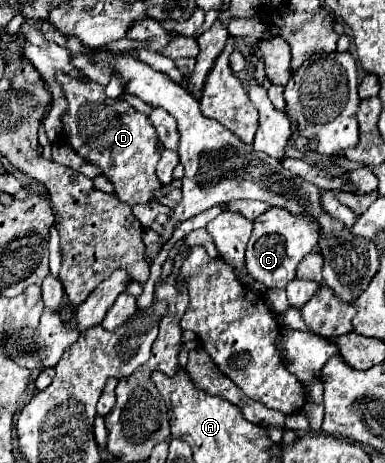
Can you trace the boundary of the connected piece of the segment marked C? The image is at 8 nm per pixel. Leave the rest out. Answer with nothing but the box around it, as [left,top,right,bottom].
[247,207,319,289]

